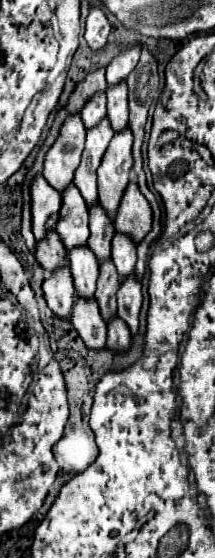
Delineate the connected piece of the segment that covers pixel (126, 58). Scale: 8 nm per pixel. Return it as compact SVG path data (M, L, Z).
M134 45L128 51L124 51L118 57L114 57L112 63L106 67L108 87L126 81L128 75L130 75L130 71L134 71L134 67L138 65L138 57L140 57L140 45Z

